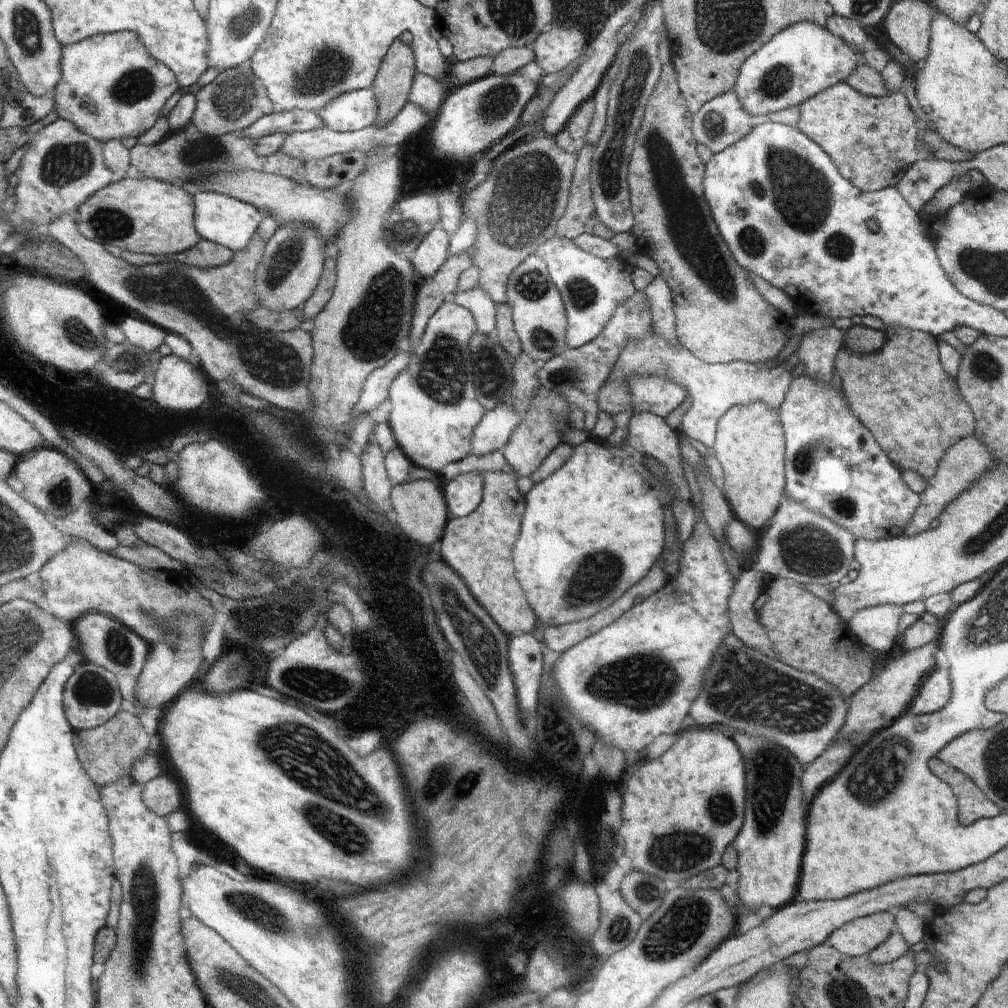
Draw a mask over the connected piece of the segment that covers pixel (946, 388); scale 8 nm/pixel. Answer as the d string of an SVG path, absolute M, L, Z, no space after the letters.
M902 328L888 329L886 331L887 340L882 346L879 352L872 352L871 354L858 355L852 353L849 349L842 348L835 359L835 370L840 374L842 379L842 392L848 407L850 408L852 415L865 427L869 432L872 432L876 443L882 448L882 451L888 456L888 459L902 471L908 471L909 469L919 473L926 481L935 477L935 471L937 470L940 460L944 457L949 447L952 447L956 442L964 439L968 436L973 436L975 432L975 419L968 408L968 404L964 403L964 400L960 398L957 386L954 386L954 379L950 380L946 376L946 372L942 370L940 366L940 360L938 360L939 344L937 338L932 337L924 332L907 330Z

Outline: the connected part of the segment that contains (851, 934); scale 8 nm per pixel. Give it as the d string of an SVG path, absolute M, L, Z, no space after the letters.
M892 912L873 913L844 924L826 939L830 947L848 957L862 957L897 932Z

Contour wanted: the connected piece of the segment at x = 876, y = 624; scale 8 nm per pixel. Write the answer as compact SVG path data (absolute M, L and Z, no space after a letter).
M877 605L865 607L856 612L847 622L850 631L857 636L863 646L873 651L875 655L887 653L896 643L899 617L903 614L900 605Z

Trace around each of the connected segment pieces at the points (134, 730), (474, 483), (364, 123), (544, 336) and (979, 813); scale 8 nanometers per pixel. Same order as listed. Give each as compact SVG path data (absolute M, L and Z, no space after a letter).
M118 712L109 722L97 728L76 731L74 744L80 765L98 788L131 777L136 762L151 753L160 752L158 742L144 731L138 716L128 712Z
M462 471L457 478L444 486L443 498L452 518L470 515L480 505L483 483L476 471Z
M370 88L338 96L326 108L316 111L326 127L335 132L360 131L375 124L377 103Z
M536 254L528 256L508 280L507 306L511 309L515 332L524 354L541 364L566 350L567 317L555 285L549 276L545 261Z
M937 757L927 763L932 774L942 780L957 799L957 820L964 827L981 819L992 819L1002 812L976 787L976 784L958 770L943 764Z

